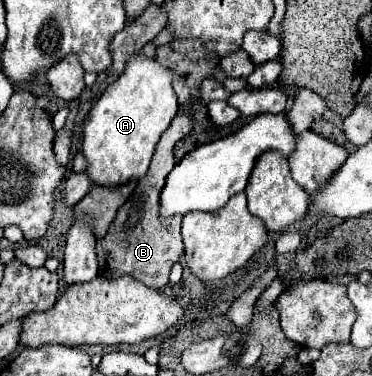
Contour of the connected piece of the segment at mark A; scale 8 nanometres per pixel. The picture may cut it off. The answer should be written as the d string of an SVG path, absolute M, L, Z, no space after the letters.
M138 53L124 69L124 73L108 85L108 89L102 93L102 97L96 101L96 105L90 109L84 121L84 141L82 141L82 155L88 163L86 175L90 175L92 183L104 185L104 187L116 187L124 185L130 179L140 179L146 175L150 159L154 155L154 147L160 139L160 135L170 127L172 119L178 113L178 97L172 89L172 71L164 65L160 65L156 59L148 59L142 53Z

